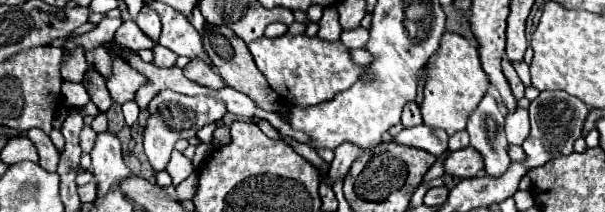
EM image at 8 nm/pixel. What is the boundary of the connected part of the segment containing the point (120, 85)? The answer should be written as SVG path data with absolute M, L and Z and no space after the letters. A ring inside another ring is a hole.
M122 57L114 59L114 71L112 77L106 79L108 91L112 95L114 101L118 101L120 105L134 99L134 93L138 91L138 87L146 83L146 77L140 75L138 71L134 71Z

